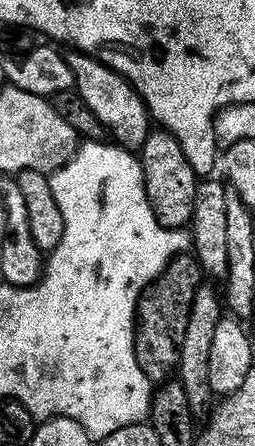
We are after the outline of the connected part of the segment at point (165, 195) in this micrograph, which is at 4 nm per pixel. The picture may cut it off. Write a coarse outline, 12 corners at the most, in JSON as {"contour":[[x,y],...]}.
{"contour":[[171,133],[140,160],[148,203],[168,229],[194,219],[200,179]]}

